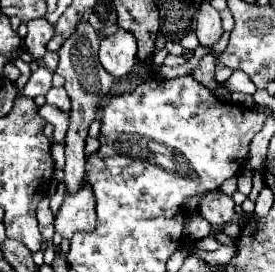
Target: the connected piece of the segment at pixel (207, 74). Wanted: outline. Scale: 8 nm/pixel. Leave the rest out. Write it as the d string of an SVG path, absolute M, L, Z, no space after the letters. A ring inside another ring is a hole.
M216 52L206 54L206 56L200 60L200 66L198 66L198 68L192 72L192 76L194 76L194 78L200 82L200 84L204 84L208 90L218 88L218 82L216 82L216 78L214 78L216 58L218 58L218 54L216 54Z

